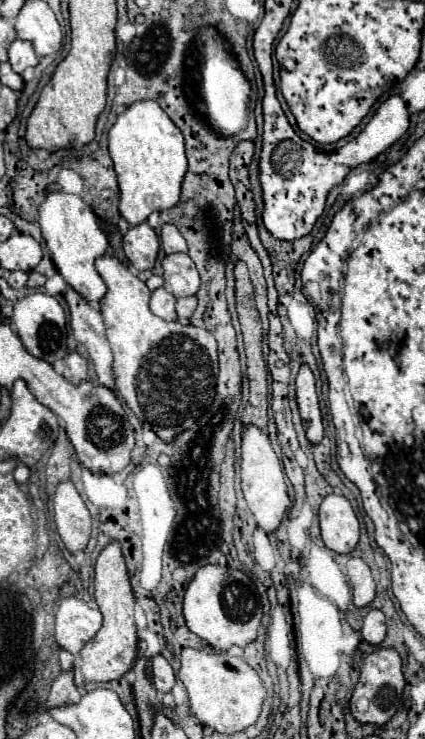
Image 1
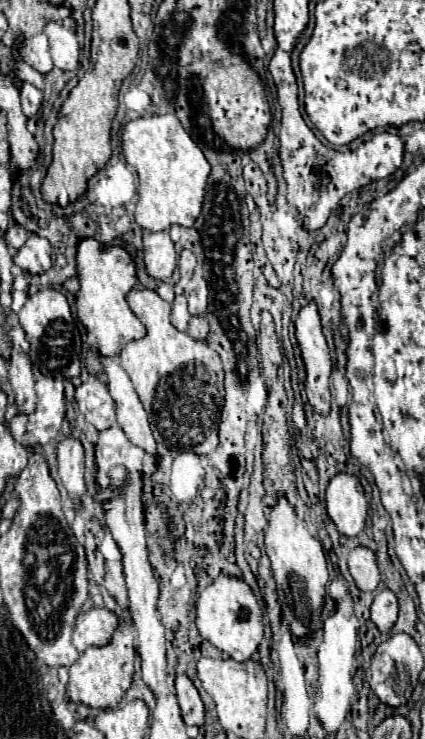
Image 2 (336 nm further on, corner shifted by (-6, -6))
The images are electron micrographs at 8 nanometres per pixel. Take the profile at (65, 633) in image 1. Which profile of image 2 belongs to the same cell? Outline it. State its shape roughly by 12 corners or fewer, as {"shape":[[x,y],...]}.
{"shape":[[91,608],[77,618],[73,646],[109,644],[119,626],[115,612]]}

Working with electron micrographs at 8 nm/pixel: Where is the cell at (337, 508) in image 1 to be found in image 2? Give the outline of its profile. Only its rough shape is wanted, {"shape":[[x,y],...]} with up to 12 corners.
{"shape":[[353,474],[327,486],[327,514],[341,534],[365,526],[367,498]]}

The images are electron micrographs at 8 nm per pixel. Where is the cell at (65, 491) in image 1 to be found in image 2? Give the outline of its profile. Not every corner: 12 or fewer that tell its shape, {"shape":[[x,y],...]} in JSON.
{"shape":[[67,434],[57,444],[59,476],[81,506],[83,446]]}

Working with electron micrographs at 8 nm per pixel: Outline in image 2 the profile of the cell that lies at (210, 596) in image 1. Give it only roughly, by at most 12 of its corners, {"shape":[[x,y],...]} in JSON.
{"shape":[[219,576],[197,602],[197,628],[233,660],[263,640],[247,582]]}

